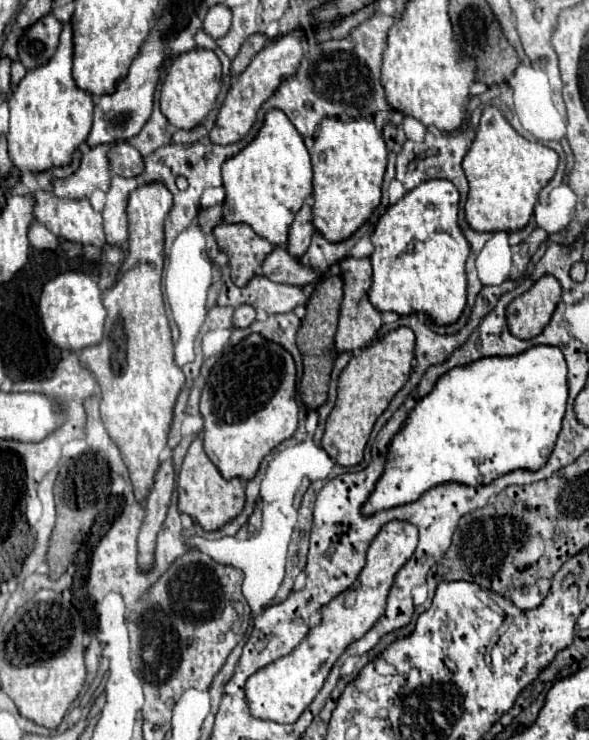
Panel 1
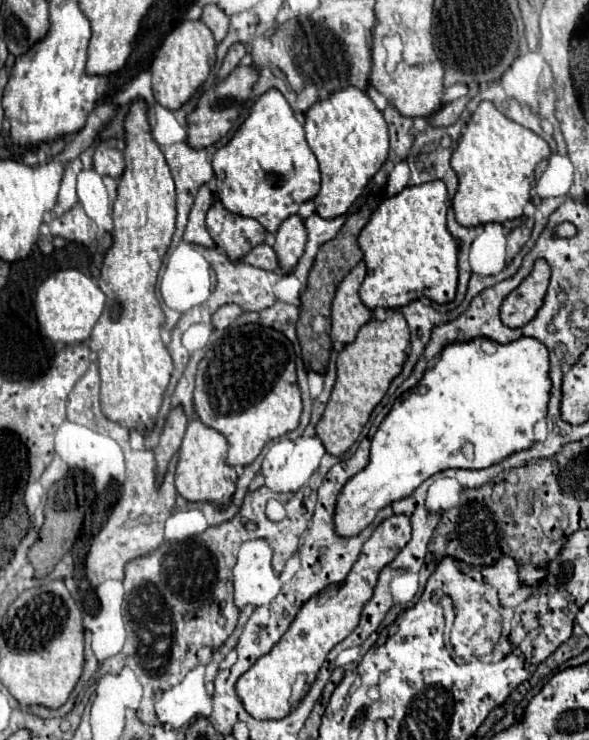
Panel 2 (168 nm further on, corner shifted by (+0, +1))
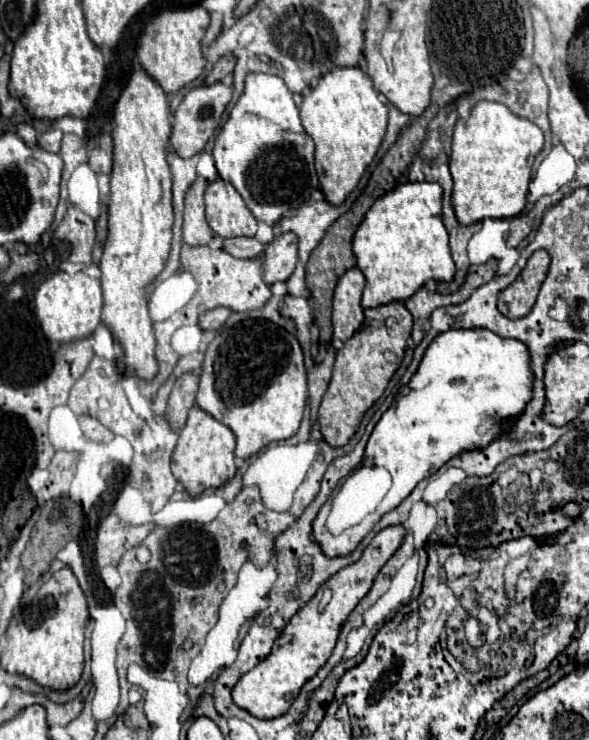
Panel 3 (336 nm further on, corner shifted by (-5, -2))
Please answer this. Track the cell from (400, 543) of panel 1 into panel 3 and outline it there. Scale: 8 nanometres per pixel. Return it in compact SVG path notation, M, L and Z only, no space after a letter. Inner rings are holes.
M394 525L388 529L382 529L372 543L364 549L362 557L334 573L328 581L326 587L332 591L330 603L320 611L320 599L322 599L322 589L288 621L288 625L282 629L278 639L274 641L274 647L266 659L262 659L254 669L244 673L240 681L232 689L232 701L240 707L246 709L250 715L258 719L274 719L280 717L288 711L288 705L296 699L296 693L300 693L302 685L316 675L316 671L328 661L336 637L340 633L340 625L346 621L350 611L358 605L358 601L368 593L372 587L372 581L376 573L382 569L382 565L392 557L392 553L402 545L406 529L402 525Z

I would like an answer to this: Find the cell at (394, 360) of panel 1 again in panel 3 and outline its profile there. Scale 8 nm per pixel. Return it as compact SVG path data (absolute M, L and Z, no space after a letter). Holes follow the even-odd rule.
M402 301L364 309L364 325L336 353L332 379L318 409L320 433L328 445L340 447L356 433L362 415L384 393L390 377L398 369L398 359L402 357L410 331L412 315Z

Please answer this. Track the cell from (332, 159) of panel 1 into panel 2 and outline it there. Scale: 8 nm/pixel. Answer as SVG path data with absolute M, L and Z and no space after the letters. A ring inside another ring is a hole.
M349 86L309 108L305 114L305 136L321 168L321 190L313 198L317 214L325 220L347 214L387 160L389 138L383 114L365 92Z

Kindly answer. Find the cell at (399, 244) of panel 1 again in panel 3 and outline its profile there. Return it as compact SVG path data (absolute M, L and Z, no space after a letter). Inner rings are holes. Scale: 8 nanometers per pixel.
M396 183L396 187L382 197L378 197L372 207L366 211L362 223L358 225L354 239L352 239L352 251L356 257L356 267L366 277L362 307L380 307L392 301L406 301L424 285L428 279L436 281L452 281L454 277L454 261L450 255L448 245L448 231L440 217L440 205L442 205L442 187L438 183Z

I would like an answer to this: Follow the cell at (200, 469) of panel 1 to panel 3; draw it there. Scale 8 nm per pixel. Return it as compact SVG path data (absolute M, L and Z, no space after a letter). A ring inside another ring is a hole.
M194 405L188 413L186 425L180 429L178 443L172 453L172 473L190 495L200 495L210 487L220 487L228 477L234 477L236 465L232 429Z

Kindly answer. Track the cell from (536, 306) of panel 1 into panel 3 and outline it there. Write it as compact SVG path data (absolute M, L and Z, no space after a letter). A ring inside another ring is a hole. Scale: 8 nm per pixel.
M540 249L536 251L522 273L516 277L514 283L510 283L500 295L498 295L498 311L510 319L518 319L530 313L532 305L536 303L540 285L548 273L550 267L550 255Z

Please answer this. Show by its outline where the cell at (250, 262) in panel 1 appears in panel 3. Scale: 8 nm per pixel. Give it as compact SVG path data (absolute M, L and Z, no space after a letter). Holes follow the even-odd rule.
M216 177L204 191L206 221L220 237L254 237L256 219L236 193L232 183Z

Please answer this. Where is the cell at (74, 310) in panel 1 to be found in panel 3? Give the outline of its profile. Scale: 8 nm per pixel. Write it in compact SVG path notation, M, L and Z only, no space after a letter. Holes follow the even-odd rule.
M58 271L40 285L40 289L34 295L34 305L42 333L50 341L64 343L64 341L74 341L76 337L88 337L100 323L100 313L102 313L100 281L88 277L82 271L74 275Z

